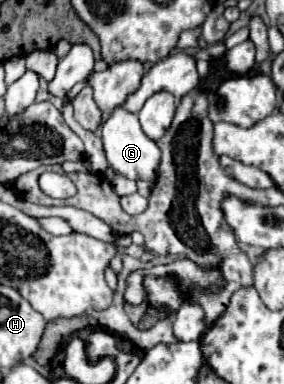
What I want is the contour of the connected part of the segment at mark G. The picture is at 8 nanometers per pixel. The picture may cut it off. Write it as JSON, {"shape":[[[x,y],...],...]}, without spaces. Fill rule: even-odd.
{"shape":[[[124,106],[114,108],[114,112],[110,114],[110,118],[102,124],[102,146],[108,158],[108,164],[122,176],[138,180],[156,180],[156,170],[160,164],[160,148],[156,146],[154,140],[150,140],[138,122],[138,114],[128,112]]]}

